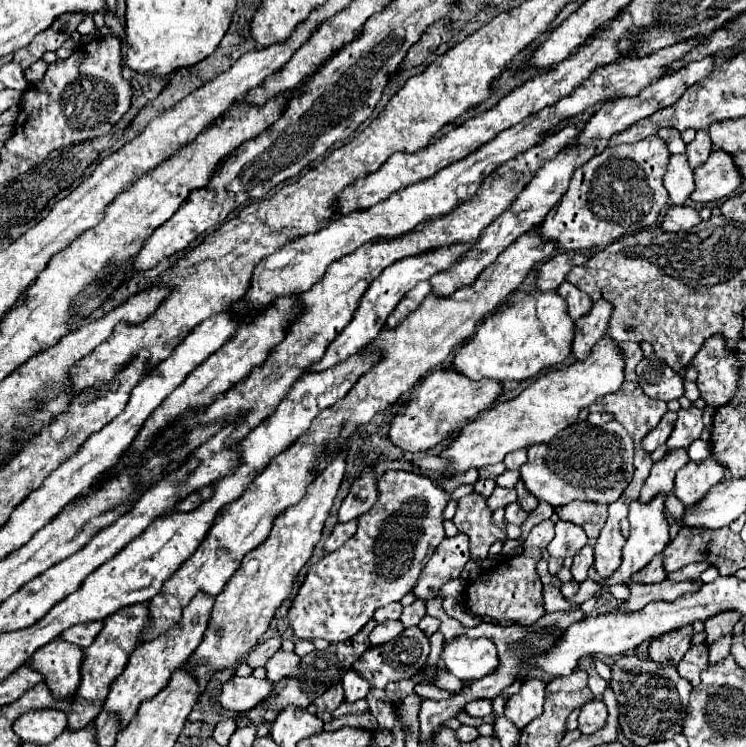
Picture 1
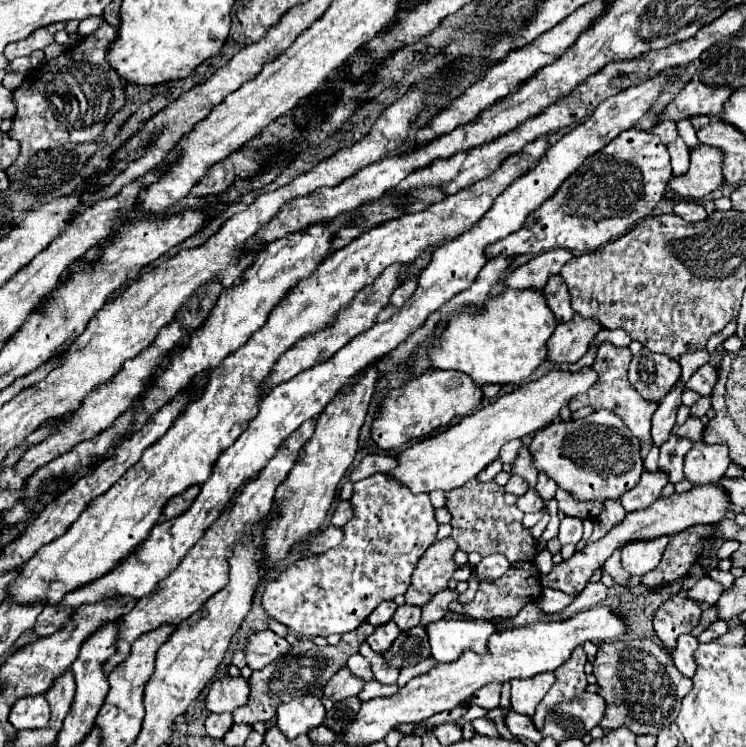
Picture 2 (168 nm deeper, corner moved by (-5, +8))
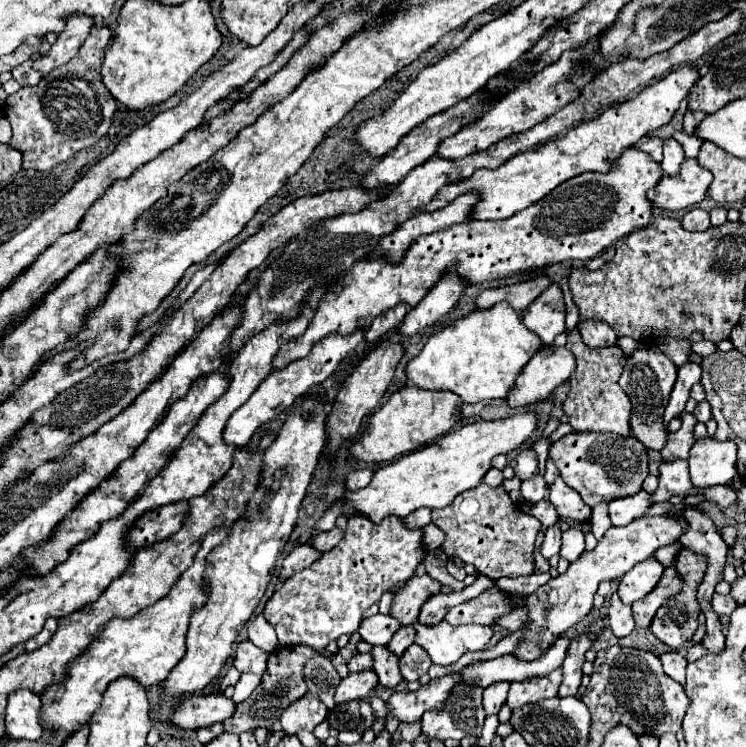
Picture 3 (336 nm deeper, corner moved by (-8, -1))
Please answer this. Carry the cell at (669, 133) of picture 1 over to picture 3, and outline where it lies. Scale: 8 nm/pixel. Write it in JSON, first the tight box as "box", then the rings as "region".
{"box":[637,137,663,163],"region":[[[649,137],[647,141],[639,143],[637,147],[639,147],[643,153],[647,153],[647,155],[649,155],[653,161],[657,161],[657,163],[661,161],[661,155],[663,155],[663,153],[661,153],[661,147],[663,147],[663,139],[659,139],[659,137]]]}

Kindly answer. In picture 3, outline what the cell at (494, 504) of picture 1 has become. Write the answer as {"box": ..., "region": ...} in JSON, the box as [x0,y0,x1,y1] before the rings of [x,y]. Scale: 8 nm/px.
{"box":[521,475,547,503],"region":[[[535,475],[533,479],[527,479],[521,483],[521,495],[523,499],[531,501],[531,503],[537,503],[545,497],[545,491],[547,491],[547,483],[543,479],[543,475]]]}

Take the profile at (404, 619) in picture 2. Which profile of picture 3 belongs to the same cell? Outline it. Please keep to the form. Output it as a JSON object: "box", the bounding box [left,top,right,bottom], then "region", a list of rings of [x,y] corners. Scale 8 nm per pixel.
{"box":[387,625,415,657],"region":[[[407,625],[407,627],[401,627],[401,629],[393,635],[393,639],[389,641],[387,649],[393,651],[393,655],[401,657],[403,651],[405,651],[409,645],[413,645],[413,641],[415,641],[415,631],[413,631],[411,625]]]}

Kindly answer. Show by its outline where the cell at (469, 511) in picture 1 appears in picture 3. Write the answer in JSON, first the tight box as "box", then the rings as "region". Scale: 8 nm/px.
{"box":[431,483,541,581],"region":[[[479,483],[473,491],[463,491],[449,507],[431,511],[431,523],[445,533],[445,541],[441,543],[443,553],[449,559],[461,559],[465,565],[473,565],[479,575],[497,581],[501,577],[533,573],[533,549],[541,523],[525,515],[509,499],[503,485],[489,487]]]}

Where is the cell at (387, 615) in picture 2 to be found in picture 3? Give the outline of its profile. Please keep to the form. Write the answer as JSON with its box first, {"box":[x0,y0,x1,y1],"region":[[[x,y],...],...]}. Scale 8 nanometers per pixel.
{"box":[359,615,401,645],"region":[[[373,615],[373,617],[367,617],[361,621],[361,627],[359,627],[359,635],[363,641],[371,643],[371,645],[387,645],[389,639],[395,635],[395,631],[399,629],[401,625],[397,623],[397,619],[393,619],[391,615]]]}

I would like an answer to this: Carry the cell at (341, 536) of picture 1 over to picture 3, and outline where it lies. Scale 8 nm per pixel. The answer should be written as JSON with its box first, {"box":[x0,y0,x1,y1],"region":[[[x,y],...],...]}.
{"box":[277,543,321,581],"region":[[[309,543],[299,545],[299,547],[295,547],[295,549],[285,557],[285,561],[283,561],[277,577],[279,577],[281,581],[285,581],[285,579],[293,577],[297,571],[307,569],[307,567],[309,567],[313,561],[317,561],[319,557],[321,557],[321,553],[315,551]]]}

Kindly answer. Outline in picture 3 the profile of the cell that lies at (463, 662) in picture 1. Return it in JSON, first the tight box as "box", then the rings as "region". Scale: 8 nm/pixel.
{"box":[413,619,493,665],"region":[[[445,619],[433,627],[413,623],[415,643],[423,647],[435,665],[451,665],[467,651],[485,649],[493,637],[493,629],[487,625],[449,625]]]}

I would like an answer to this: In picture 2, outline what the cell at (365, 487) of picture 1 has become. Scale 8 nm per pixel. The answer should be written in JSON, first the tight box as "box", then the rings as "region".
{"box":[332,500,354,526],"region":[[[340,500],[334,514],[332,514],[332,524],[334,526],[346,526],[348,518],[354,518],[354,508],[350,506],[350,500]]]}

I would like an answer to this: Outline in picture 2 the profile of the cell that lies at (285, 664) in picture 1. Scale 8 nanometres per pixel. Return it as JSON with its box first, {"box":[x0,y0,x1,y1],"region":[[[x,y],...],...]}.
{"box":[246,630,290,670],"region":[[[264,630],[258,632],[254,636],[250,636],[248,644],[246,644],[246,654],[248,654],[248,666],[252,670],[262,670],[268,664],[272,664],[274,660],[286,656],[286,652],[290,652],[290,644],[288,640],[280,638],[278,634],[274,634],[272,630]]]}

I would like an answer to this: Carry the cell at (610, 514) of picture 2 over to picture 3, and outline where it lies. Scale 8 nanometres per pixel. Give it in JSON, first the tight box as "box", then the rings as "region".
{"box":[591,503,611,539],"region":[[[599,503],[599,505],[593,505],[593,507],[591,507],[591,523],[593,523],[591,533],[593,533],[597,539],[601,539],[603,531],[607,531],[607,529],[611,527],[611,521],[609,521],[607,515],[609,515],[609,513],[607,513],[607,503]]]}

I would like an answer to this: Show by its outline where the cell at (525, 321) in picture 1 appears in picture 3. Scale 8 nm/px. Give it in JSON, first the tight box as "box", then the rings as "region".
{"box":[405,303,541,403],"region":[[[497,303],[495,307],[473,311],[455,325],[431,335],[423,351],[407,363],[405,373],[411,385],[427,391],[451,391],[465,403],[503,399],[513,387],[517,373],[541,345],[541,339],[523,325],[515,309],[507,303]]]}

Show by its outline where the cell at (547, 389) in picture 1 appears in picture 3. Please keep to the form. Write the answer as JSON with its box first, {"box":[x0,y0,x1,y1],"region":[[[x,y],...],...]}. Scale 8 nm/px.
{"box":[341,413,537,523],"region":[[[515,413],[513,417],[507,419],[499,419],[499,421],[479,421],[479,423],[469,423],[463,425],[461,429],[441,437],[437,443],[427,445],[423,449],[417,449],[409,455],[399,457],[397,461],[383,465],[381,469],[377,469],[371,477],[371,483],[359,491],[345,491],[341,501],[343,501],[343,511],[341,515],[351,517],[351,515],[365,515],[367,519],[373,519],[373,523],[381,523],[381,519],[393,515],[393,517],[405,517],[409,513],[413,513],[419,507],[427,507],[427,509],[441,509],[447,507],[459,493],[477,487],[477,483],[481,483],[483,475],[491,469],[491,459],[499,453],[511,453],[515,451],[537,427],[537,417],[533,413]]]}

